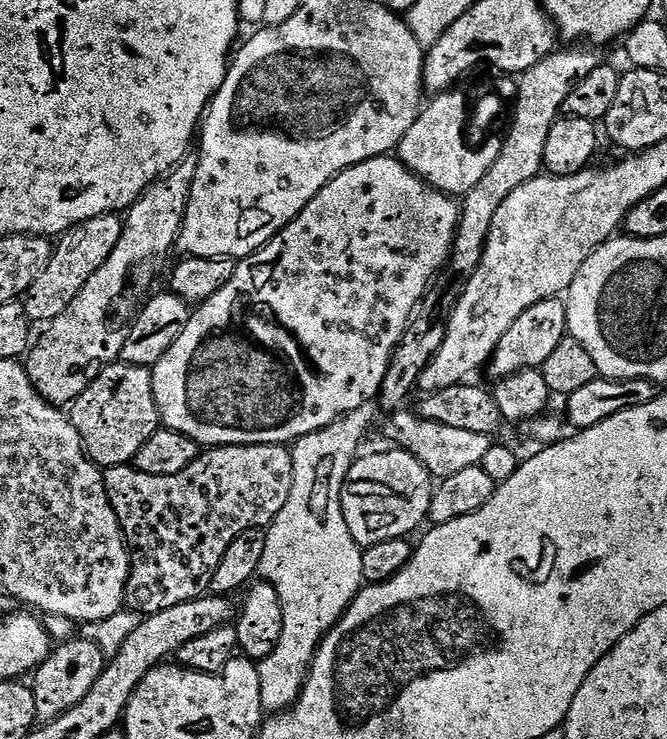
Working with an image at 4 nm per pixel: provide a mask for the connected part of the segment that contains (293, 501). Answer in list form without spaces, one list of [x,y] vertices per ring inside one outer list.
[[[298,452],[292,458],[292,470],[288,498],[262,540],[255,577],[274,586],[283,615],[306,618],[314,614],[314,624],[326,634],[324,624],[333,628],[364,586],[361,574],[364,548],[356,545],[350,535],[337,493],[335,496],[321,489],[319,468],[304,464],[303,454]]]

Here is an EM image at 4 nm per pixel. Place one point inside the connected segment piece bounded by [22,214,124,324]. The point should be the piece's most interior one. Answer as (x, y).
(81, 251)

